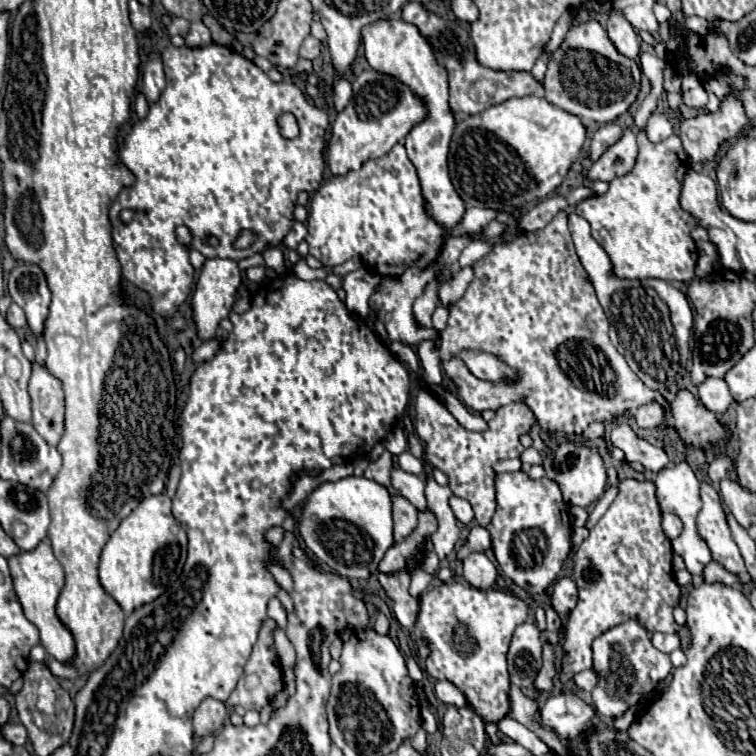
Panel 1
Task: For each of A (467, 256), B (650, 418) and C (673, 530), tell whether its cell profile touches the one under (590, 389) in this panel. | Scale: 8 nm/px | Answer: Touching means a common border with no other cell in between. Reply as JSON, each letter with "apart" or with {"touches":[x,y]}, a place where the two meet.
{"A":{"touches":[482,256]},"B":{"touches":[651,401]},"C":"apart"}

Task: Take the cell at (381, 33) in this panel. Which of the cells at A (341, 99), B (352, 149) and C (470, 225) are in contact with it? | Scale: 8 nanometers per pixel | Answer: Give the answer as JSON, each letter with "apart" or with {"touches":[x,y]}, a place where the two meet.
{"A":"apart","B":{"touches":[410,89]},"C":{"touches":[461,216]}}

